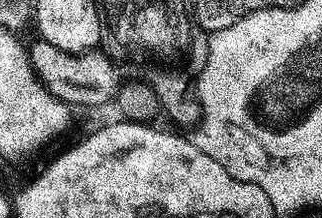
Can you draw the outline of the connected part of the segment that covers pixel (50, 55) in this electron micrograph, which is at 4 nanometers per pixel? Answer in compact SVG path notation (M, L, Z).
M33 40L33 45L27 46L29 62L32 71L39 77L41 85L49 90L58 100L64 101L69 107L76 105L104 105L115 98L118 80L118 70L103 52L89 51L84 54L71 55L41 41Z

